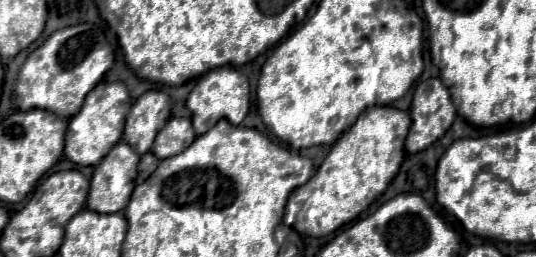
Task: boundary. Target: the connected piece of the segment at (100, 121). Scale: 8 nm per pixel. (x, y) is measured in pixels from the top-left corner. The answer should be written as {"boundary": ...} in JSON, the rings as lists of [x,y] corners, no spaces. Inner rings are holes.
{"boundary":[[[116,81],[116,83],[98,83],[90,95],[86,95],[84,107],[70,117],[68,123],[68,131],[66,131],[66,147],[64,147],[64,155],[76,163],[76,165],[98,165],[104,155],[120,141],[122,137],[122,127],[126,121],[126,115],[130,111],[132,103],[130,103],[130,95],[124,83]]]}

